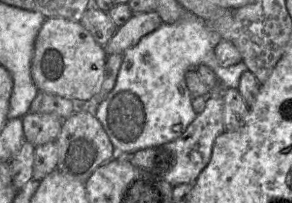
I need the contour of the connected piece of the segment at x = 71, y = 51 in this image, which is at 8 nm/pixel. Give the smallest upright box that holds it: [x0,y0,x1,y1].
[32,17,107,108]

